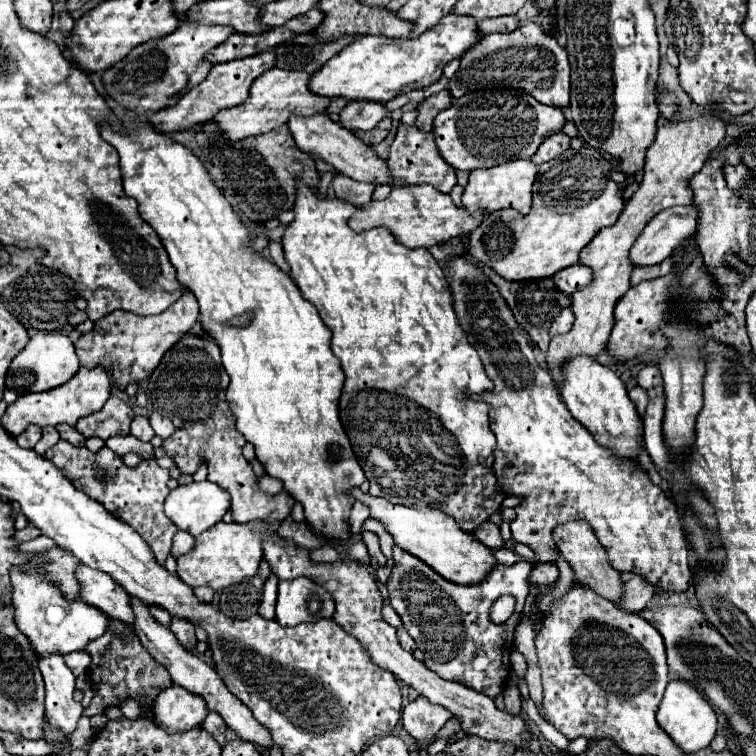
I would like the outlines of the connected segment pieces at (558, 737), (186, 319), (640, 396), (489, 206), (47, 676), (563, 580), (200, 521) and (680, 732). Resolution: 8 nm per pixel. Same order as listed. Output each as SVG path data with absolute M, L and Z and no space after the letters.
M545 724L545 726L541 726L543 730L541 730L541 734L553 744L553 746L557 746L559 748L559 752L565 752L567 750L567 744L569 744L569 740L563 736L563 734L559 734L551 724Z
M185 290L183 296L173 306L169 306L163 314L157 316L133 316L131 312L123 312L123 310L115 310L103 316L99 322L95 322L91 332L83 334L75 342L75 350L81 360L81 366L105 368L111 374L113 384L119 390L125 390L131 382L141 384L145 378L149 378L151 372L161 362L163 354L183 334L187 334L197 324L197 320L199 320L197 300L193 292Z
M635 386L633 390L629 390L629 398L635 404L639 416L643 416L645 414L645 406L647 406L647 392L641 386Z
M513 160L501 166L493 166L487 170L473 170L469 172L469 182L463 190L461 202L467 212L483 210L485 214L515 208L519 214L529 214L531 210L531 186L537 176L537 166L531 160Z
M51 654L39 658L39 670L45 680L45 718L61 732L71 734L83 714L83 706L73 700L75 676L65 666L63 656Z
M559 554L557 556L557 568L559 568L559 580L557 580L557 584L553 586L553 588L549 588L547 590L547 594L545 596L541 596L539 600L537 600L537 608L539 608L539 612L543 610L543 608L547 608L555 598L559 598L559 596L563 596L569 588L573 588L573 586L577 586L579 582L575 580L575 576L573 576L573 570L571 570L571 566L569 566L569 562Z
M209 480L177 486L165 498L165 514L179 528L193 536L221 522L229 510L229 494Z
M671 680L667 684L663 702L657 710L657 722L673 738L673 742L687 754L707 748L717 732L717 716L713 706L703 698L701 692L697 692L697 688L691 688L691 684L685 680Z

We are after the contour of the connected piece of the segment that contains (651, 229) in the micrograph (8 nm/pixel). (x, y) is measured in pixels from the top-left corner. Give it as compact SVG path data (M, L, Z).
M675 206L657 214L629 250L633 266L655 266L695 234L697 208Z

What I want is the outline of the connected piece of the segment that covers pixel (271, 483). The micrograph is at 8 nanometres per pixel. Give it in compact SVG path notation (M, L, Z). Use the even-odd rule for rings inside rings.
M267 474L259 476L259 484L261 484L261 490L265 490L269 494L279 494L283 490L283 484L277 478L271 478Z

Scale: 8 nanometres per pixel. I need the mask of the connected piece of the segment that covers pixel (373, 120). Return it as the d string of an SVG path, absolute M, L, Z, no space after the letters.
M349 102L341 110L339 122L347 130L373 130L373 126L387 116L387 110L383 104L377 102Z

